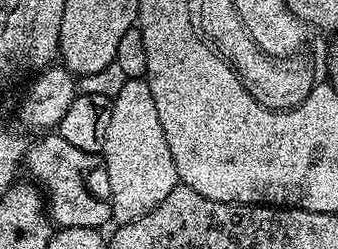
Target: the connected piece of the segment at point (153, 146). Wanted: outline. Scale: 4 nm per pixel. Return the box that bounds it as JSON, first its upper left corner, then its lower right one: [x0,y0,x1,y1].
[103,79,179,223]

